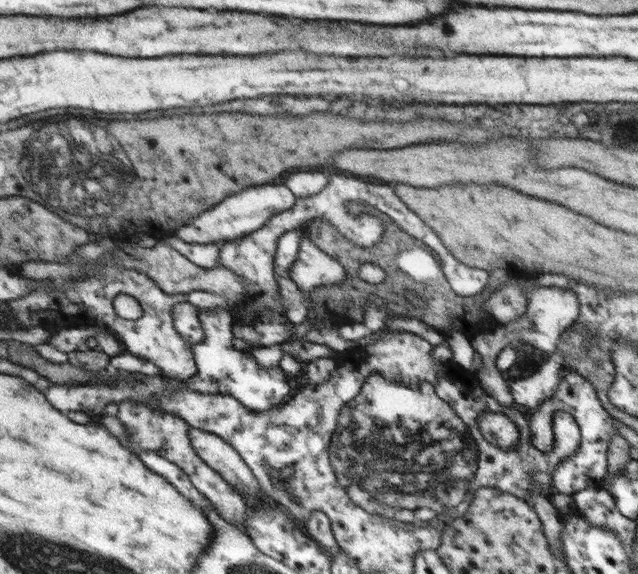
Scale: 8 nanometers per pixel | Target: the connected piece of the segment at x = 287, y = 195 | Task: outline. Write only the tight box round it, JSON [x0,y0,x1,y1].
[174,184,296,244]

